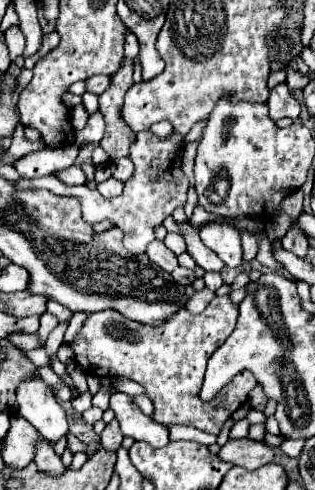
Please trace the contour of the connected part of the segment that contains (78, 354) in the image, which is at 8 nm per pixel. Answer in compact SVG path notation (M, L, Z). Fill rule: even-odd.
M215 296L201 314L191 314L183 308L175 318L171 318L171 322L167 322L167 326L157 328L127 320L115 310L101 310L87 316L71 348L75 352L75 362L85 374L95 374L99 378L123 376L141 384L155 406L151 416L155 422L163 426L185 424L203 432L219 434L223 422L247 402L251 388L257 384L255 376L243 370L213 402L201 402L199 398L207 360L231 336L237 316L239 308L229 296Z

